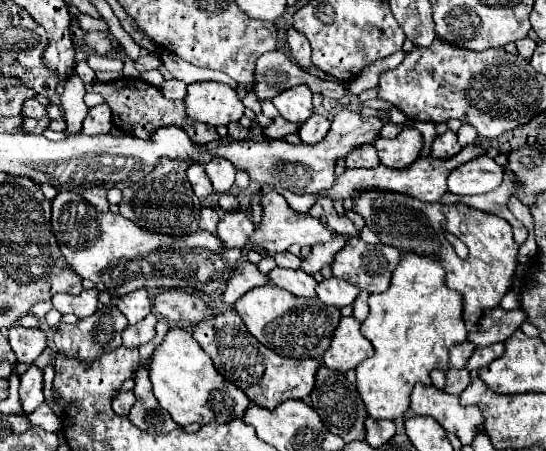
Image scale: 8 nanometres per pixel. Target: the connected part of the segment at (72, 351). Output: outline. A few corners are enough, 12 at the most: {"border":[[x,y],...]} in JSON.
{"border":[[117,297],[55,333],[59,353],[93,357],[121,345]]}

